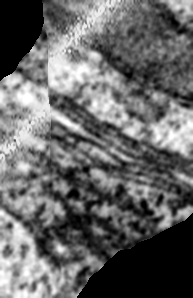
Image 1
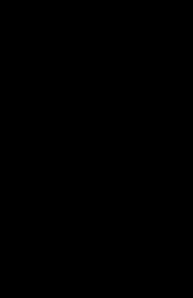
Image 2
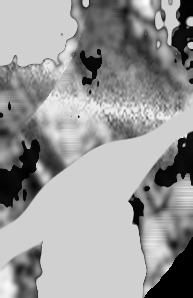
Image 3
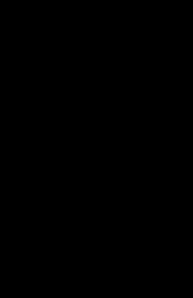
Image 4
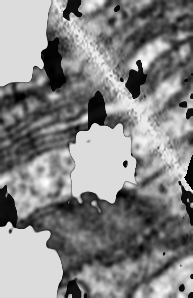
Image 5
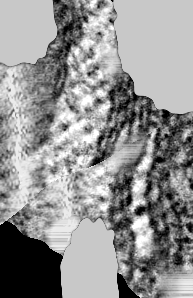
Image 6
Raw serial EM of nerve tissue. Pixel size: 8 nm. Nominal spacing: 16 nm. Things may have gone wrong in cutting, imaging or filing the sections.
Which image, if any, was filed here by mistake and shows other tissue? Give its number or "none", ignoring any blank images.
none

